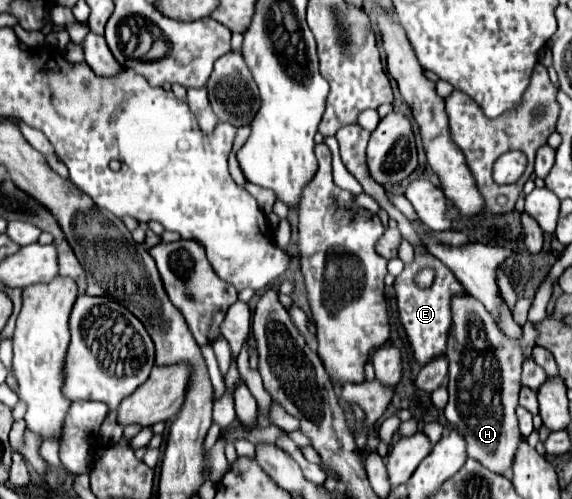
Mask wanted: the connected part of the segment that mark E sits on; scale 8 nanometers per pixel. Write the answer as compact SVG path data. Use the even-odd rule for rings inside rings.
M415 246L413 262L405 264L403 272L395 278L395 298L397 298L399 320L401 320L403 330L407 334L407 340L409 340L409 346L411 346L411 352L413 352L413 360L419 366L425 366L431 360L445 356L445 346L447 346L451 318L453 318L451 300L453 300L453 296L463 296L463 294L467 294L467 292L461 286L461 282L455 280L455 274L443 262L439 262L435 256L421 250L421 246ZM423 266L431 266L437 274L437 282L433 282L433 286L427 288L427 290L419 290L413 284L413 276Z

